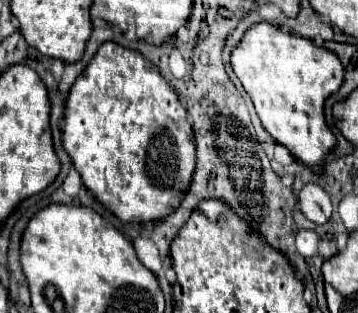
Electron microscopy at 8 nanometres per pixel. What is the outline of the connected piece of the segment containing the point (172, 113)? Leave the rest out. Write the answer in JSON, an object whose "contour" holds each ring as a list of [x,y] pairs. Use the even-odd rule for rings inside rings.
{"contour":[[[118,43],[100,45],[88,67],[74,81],[64,105],[62,145],[92,195],[124,223],[160,221],[168,217],[190,187],[196,165],[194,135],[176,91],[166,83],[160,69]]]}

